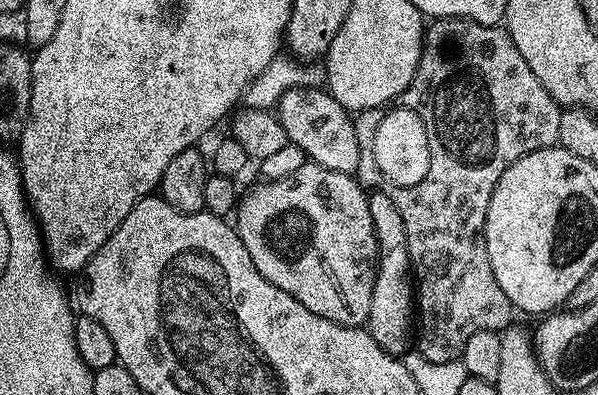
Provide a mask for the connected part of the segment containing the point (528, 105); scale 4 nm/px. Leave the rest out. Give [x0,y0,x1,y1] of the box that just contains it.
[383,17,562,363]

